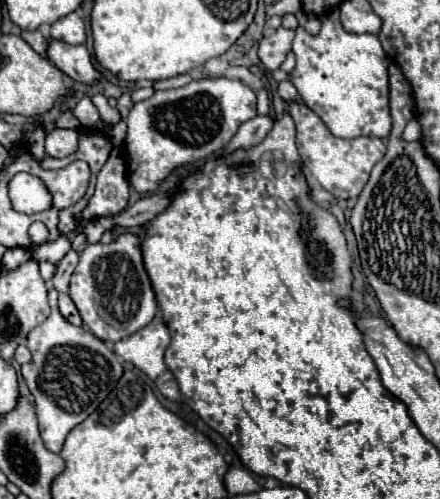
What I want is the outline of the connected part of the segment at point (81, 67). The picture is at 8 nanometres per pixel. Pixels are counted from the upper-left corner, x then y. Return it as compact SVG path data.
M50 39L46 57L78 83L94 83L100 79L100 73L94 69L90 53L84 45L68 45L68 43Z

